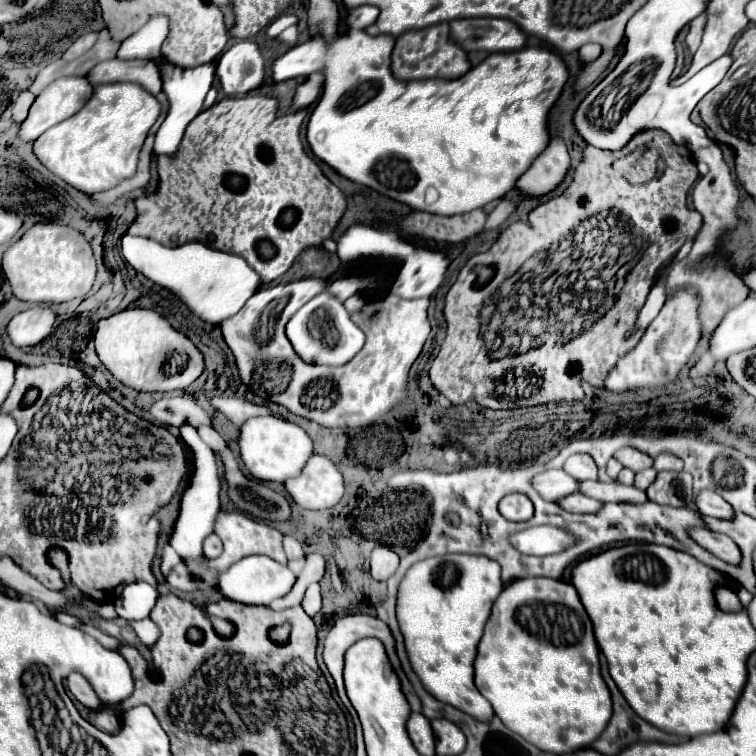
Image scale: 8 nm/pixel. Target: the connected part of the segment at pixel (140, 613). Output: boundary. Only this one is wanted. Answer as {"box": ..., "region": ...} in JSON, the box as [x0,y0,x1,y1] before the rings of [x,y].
{"box":[113,581,157,620],"region":[[[144,581],[127,585],[120,597],[113,602],[116,613],[126,620],[147,618],[155,607],[157,591]]]}

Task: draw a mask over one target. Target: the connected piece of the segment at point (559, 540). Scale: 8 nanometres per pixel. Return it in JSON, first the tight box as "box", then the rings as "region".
{"box":[511,525,577,557],"region":[[[553,525],[531,527],[511,537],[511,543],[515,549],[519,549],[525,555],[539,555],[539,557],[561,553],[571,545],[575,545],[575,541],[577,541],[575,535]]]}

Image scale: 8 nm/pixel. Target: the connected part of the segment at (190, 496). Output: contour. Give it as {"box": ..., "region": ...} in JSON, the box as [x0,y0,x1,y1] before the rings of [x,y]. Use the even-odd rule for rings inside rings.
{"box":[169,425,221,561],"region":[[[189,425],[181,427],[181,439],[187,443],[187,447],[193,453],[193,475],[191,475],[189,487],[185,489],[185,493],[181,497],[181,511],[179,511],[179,519],[175,523],[169,545],[175,549],[180,557],[197,561],[197,559],[204,557],[203,541],[213,533],[215,517],[221,513],[221,499],[219,499],[221,479],[219,479],[219,467],[217,467],[215,453],[199,437],[197,429],[189,427]]]}

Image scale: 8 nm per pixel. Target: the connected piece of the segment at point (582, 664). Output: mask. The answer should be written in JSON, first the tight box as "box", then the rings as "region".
{"box":[475,579,611,755],"region":[[[519,579],[519,581],[509,583],[503,589],[503,593],[493,603],[491,617],[485,625],[485,635],[479,641],[479,653],[477,653],[477,659],[475,659],[475,685],[481,691],[481,695],[491,701],[495,715],[505,725],[509,725],[515,733],[519,733],[521,737],[525,737],[527,741],[531,741],[533,745],[537,745],[539,749],[549,751],[549,753],[563,755],[563,753],[575,753],[583,747],[589,747],[599,737],[599,733],[603,733],[603,729],[607,727],[607,721],[611,719],[611,695],[609,695],[609,689],[607,689],[607,685],[601,677],[599,647],[597,647],[595,635],[593,635],[593,625],[591,625],[591,619],[589,619],[583,603],[579,599],[577,589],[571,583],[565,583],[565,581],[557,581],[557,579]]]}

